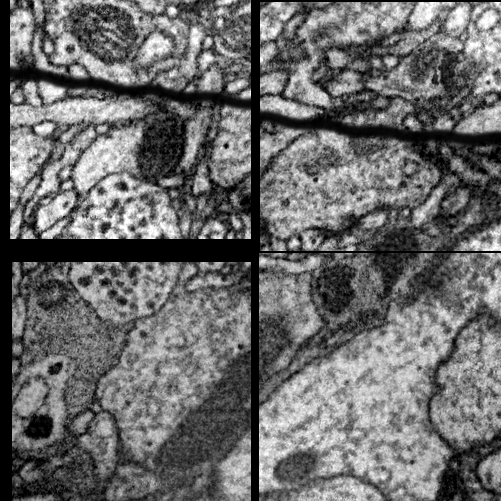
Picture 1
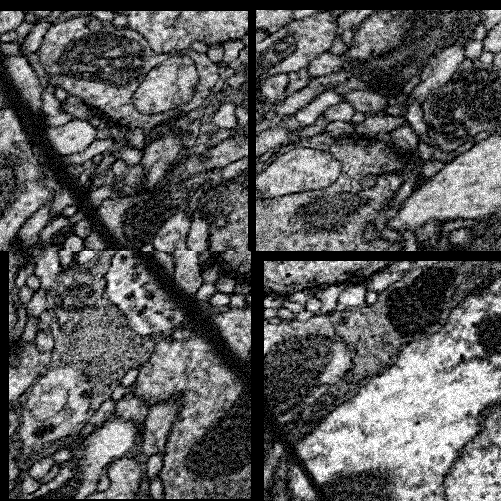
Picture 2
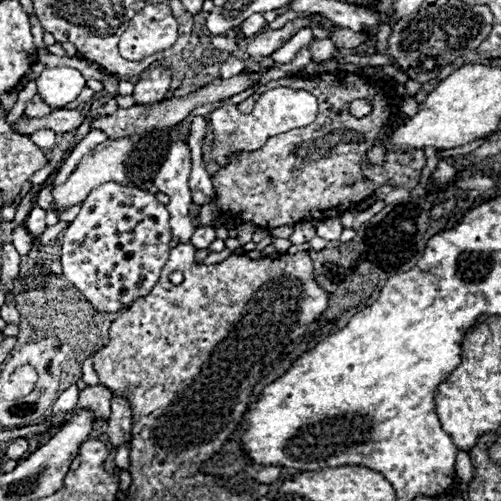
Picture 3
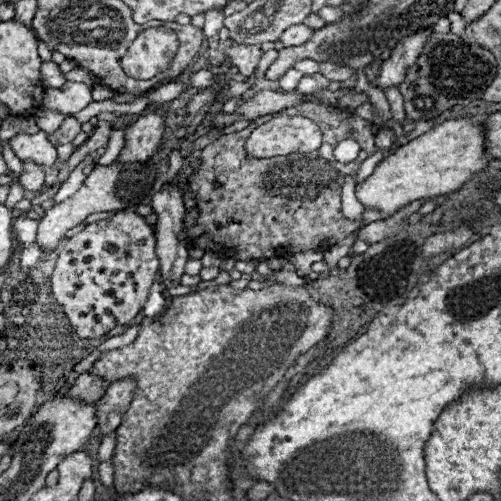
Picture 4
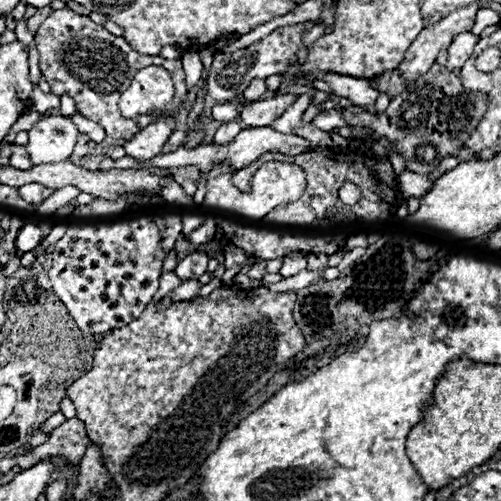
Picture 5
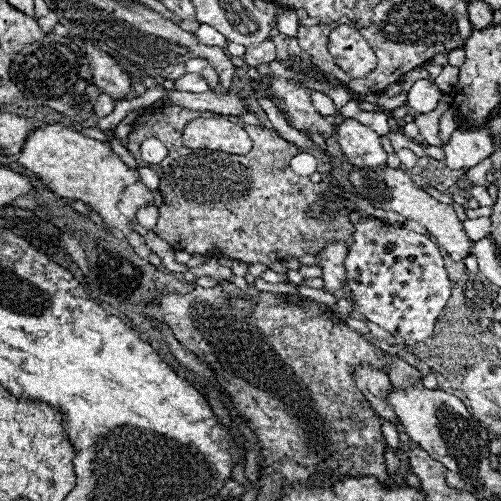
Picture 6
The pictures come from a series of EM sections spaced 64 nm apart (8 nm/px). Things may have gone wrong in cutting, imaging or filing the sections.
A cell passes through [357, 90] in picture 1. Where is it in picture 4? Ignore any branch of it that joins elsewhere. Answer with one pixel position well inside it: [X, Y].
[311, 84]

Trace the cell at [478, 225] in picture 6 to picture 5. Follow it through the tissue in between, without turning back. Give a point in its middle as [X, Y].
[30, 236]

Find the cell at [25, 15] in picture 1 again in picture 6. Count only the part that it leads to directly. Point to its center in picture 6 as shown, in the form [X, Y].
[489, 53]

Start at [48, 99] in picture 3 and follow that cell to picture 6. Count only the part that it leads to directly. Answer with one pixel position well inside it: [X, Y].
[423, 96]

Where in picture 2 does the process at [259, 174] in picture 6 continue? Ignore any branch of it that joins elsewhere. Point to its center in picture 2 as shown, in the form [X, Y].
[301, 241]

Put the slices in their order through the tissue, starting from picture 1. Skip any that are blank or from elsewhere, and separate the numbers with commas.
1, 5, 3, 2, 4, 6

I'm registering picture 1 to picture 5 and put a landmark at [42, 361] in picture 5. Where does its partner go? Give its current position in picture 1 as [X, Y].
[67, 357]

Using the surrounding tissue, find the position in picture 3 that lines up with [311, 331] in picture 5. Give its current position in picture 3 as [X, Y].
[328, 293]

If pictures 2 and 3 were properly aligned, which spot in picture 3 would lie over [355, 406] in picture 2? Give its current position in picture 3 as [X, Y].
[340, 341]

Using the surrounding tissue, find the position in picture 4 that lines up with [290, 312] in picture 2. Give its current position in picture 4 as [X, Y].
[266, 277]

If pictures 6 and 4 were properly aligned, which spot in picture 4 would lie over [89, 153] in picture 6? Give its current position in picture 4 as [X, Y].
[411, 153]

